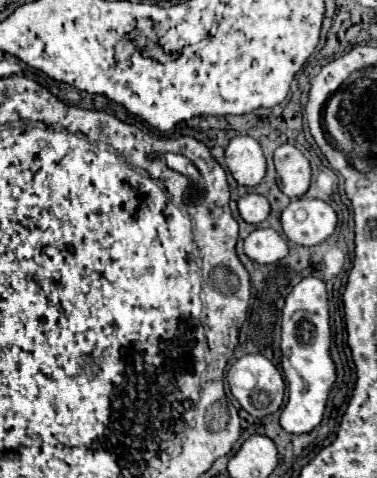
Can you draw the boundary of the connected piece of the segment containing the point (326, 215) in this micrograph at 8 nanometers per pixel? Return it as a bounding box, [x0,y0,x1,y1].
[282,198,338,246]

